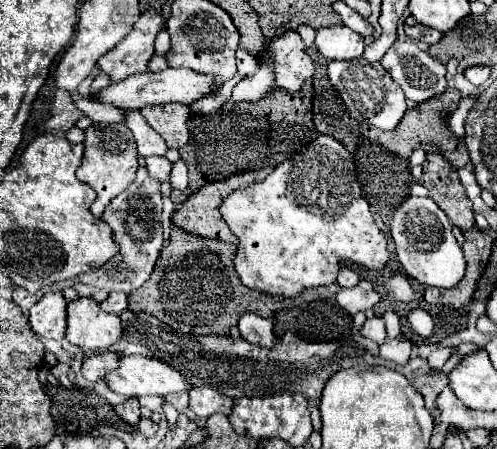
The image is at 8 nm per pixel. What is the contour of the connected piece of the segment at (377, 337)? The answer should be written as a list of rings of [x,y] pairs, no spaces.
[[[370,318],[366,320],[366,324],[362,326],[362,336],[374,340],[376,344],[382,344],[386,340],[386,328],[384,328],[384,320],[382,318]]]

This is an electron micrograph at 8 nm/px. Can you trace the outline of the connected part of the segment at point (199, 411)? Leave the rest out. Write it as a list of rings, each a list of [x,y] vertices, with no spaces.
[[[202,386],[202,388],[190,390],[190,410],[200,418],[208,418],[214,412],[230,414],[232,404],[234,404],[232,398],[220,394],[216,388]]]

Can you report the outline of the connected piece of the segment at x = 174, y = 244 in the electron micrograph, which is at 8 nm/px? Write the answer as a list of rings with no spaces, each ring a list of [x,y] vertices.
[[[172,226],[170,242],[162,250],[150,280],[140,290],[128,294],[128,310],[148,312],[180,334],[228,336],[228,330],[238,324],[238,318],[244,312],[274,314],[276,310],[298,306],[310,298],[312,290],[304,290],[294,298],[284,298],[246,288],[234,270],[234,254],[234,244],[200,238]]]

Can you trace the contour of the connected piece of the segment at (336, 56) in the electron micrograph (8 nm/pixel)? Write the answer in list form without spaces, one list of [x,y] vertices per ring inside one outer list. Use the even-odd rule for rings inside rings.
[[[346,26],[320,28],[316,36],[316,46],[328,60],[352,60],[360,58],[364,52],[362,36]]]

